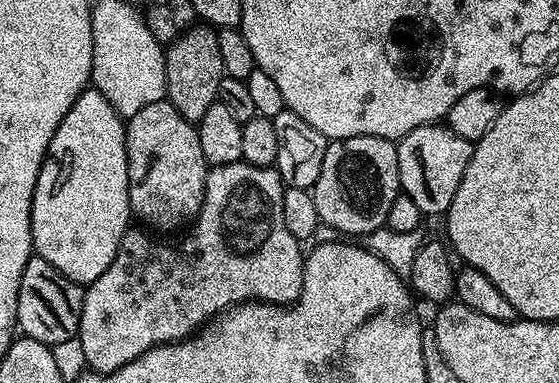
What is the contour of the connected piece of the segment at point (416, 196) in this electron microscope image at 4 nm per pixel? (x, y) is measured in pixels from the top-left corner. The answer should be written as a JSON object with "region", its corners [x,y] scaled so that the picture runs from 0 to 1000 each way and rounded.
{"region":[[[796,321],[760,324],[710,368],[712,379],[712,475],[717,499],[744,538],[751,538],[757,567],[789,567],[809,538],[809,517],[816,517],[816,493],[823,486],[823,465],[830,465],[830,444],[837,444],[837,423],[848,399],[848,376],[823,360]]]}

